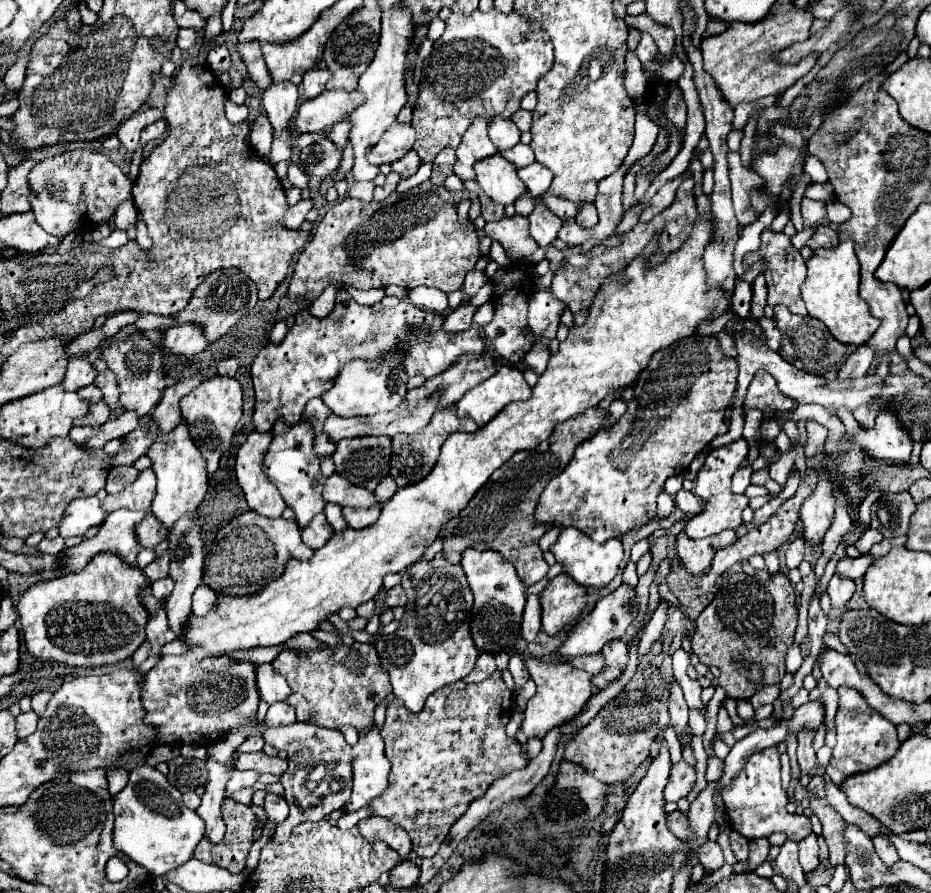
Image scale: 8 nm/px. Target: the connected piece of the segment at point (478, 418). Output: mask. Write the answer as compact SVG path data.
M501 365L493 377L467 391L455 403L455 411L459 417L469 417L483 427L511 401L525 401L529 397L531 387L527 385L523 373L517 367Z

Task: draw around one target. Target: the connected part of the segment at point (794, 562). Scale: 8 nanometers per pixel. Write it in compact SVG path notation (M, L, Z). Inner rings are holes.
M799 535L799 537L797 537L795 541L791 541L789 547L787 547L787 553L785 553L785 557L787 557L787 567L789 567L789 569L799 567L799 563L803 561L803 555L805 555L805 539L803 539L803 535Z

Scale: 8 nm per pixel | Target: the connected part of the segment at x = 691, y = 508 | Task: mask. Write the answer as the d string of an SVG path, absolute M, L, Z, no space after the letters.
M681 489L675 495L675 503L687 517L693 517L699 513L699 509L703 509L703 503L699 503L699 499L691 491L685 491L685 489Z

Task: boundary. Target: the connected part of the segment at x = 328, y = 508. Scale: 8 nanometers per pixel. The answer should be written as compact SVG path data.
M327 503L325 505L325 515L327 515L327 521L329 525L335 529L335 533L339 533L341 529L345 529L345 519L343 519L343 513L341 513L341 507L335 505L335 503Z

